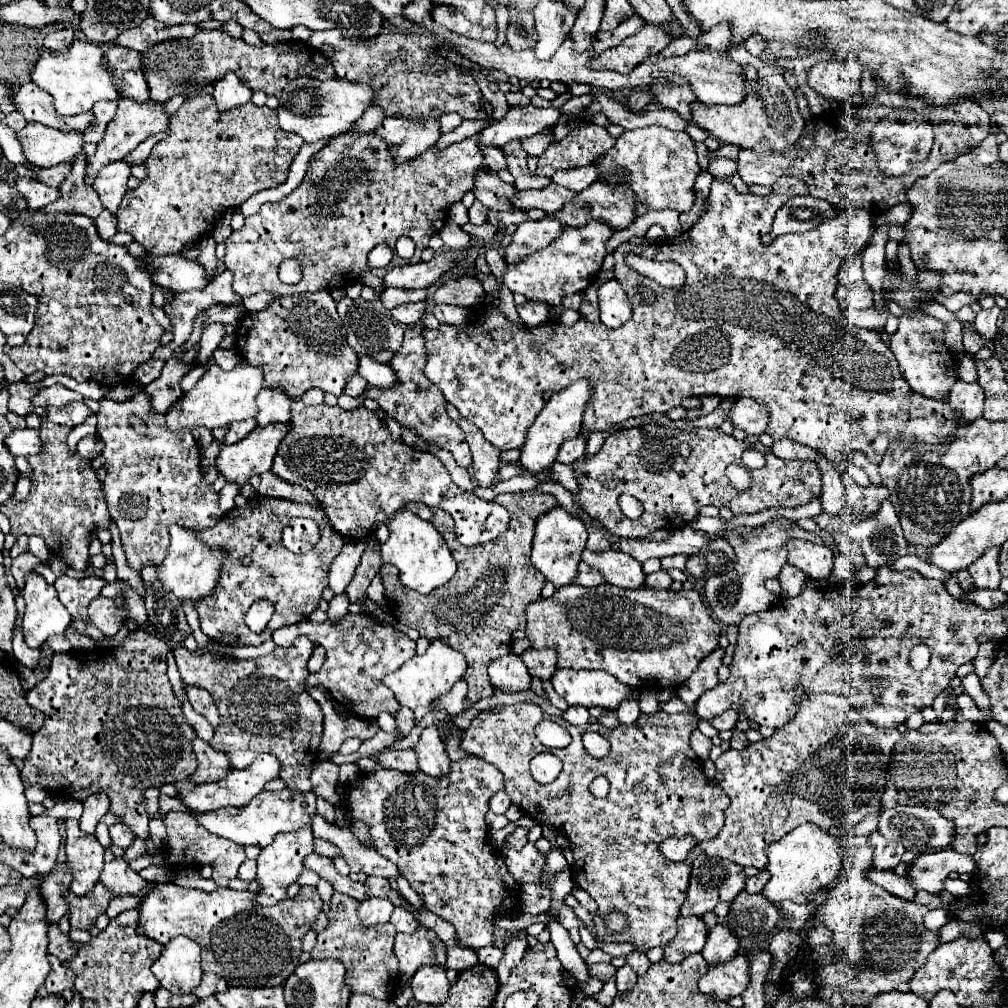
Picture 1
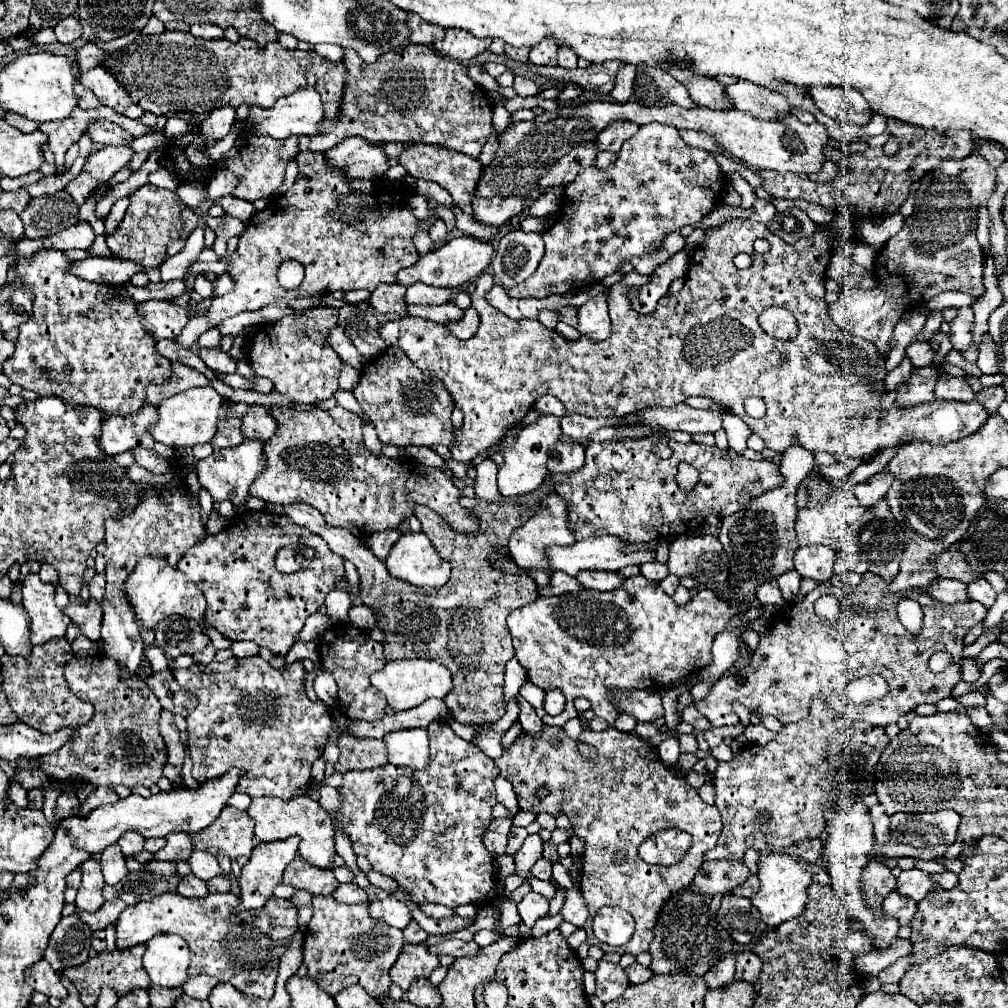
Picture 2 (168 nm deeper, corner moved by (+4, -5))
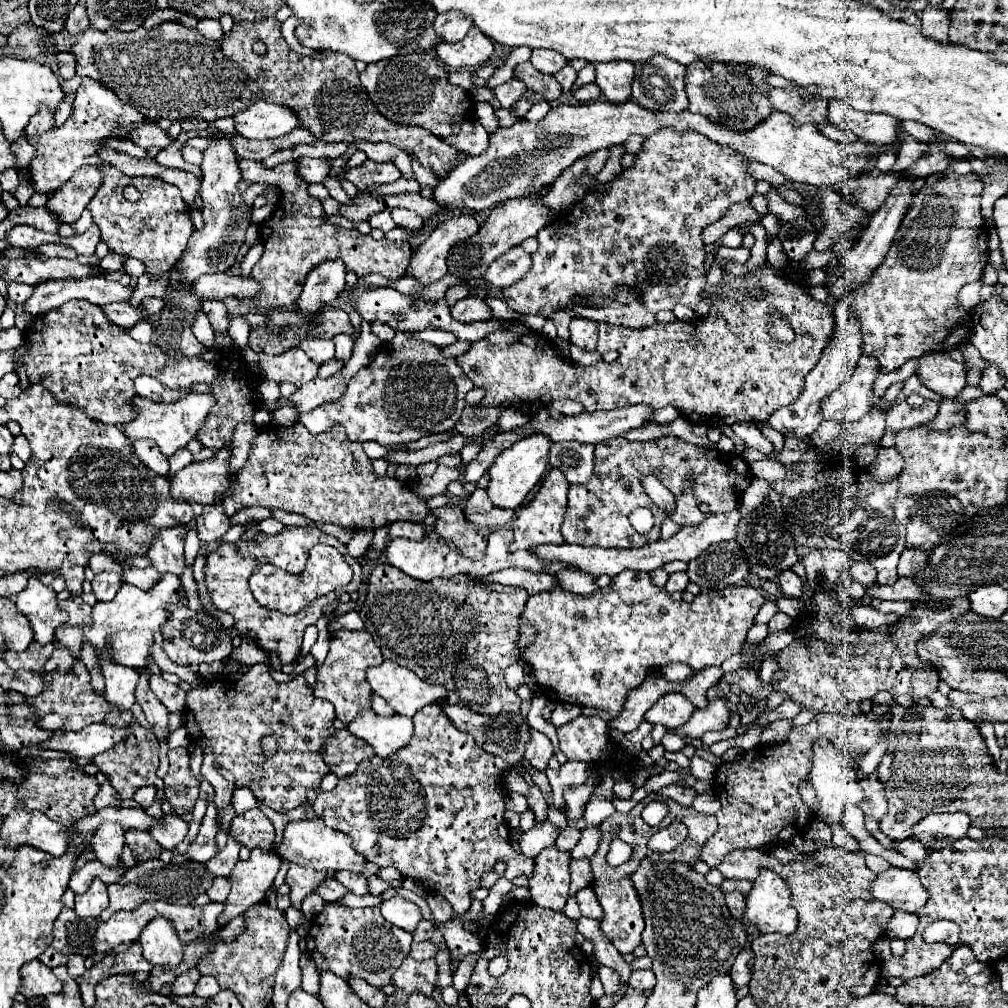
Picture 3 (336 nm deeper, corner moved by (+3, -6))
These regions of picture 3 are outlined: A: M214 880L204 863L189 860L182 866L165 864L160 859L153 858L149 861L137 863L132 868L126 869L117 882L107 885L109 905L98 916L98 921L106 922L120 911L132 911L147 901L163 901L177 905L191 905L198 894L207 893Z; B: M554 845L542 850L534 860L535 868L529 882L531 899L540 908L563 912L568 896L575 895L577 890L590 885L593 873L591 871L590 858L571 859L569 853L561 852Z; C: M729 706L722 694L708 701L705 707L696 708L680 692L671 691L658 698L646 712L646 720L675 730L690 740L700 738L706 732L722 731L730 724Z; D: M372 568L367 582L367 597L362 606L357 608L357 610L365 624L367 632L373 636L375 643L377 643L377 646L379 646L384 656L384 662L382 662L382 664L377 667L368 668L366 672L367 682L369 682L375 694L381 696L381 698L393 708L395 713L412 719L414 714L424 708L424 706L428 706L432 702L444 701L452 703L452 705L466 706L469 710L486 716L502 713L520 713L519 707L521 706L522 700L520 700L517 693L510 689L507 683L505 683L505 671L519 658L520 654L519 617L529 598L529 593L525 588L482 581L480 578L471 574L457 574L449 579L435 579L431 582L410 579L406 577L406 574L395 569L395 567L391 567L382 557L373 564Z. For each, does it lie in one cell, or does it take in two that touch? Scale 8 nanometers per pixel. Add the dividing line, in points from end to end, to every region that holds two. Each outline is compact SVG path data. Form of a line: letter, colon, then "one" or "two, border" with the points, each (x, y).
A: one
B: two, border (572, 859), (568, 863), (568, 895)
C: two, border (696, 709), (687, 721), (674, 729)
D: two, border (384, 660), (396, 661), (420, 677), (440, 683), (446, 690), (446, 700)

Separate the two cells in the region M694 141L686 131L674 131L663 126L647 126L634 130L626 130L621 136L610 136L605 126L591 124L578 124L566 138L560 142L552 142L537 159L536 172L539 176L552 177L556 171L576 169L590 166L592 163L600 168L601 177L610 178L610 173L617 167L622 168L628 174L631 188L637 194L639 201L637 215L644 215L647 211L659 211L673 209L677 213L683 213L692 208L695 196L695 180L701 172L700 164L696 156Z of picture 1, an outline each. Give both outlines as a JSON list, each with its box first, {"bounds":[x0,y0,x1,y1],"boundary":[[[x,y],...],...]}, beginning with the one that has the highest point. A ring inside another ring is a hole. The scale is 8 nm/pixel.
[{"bounds":[537,124,616,177],"boundary":[[[578,124],[566,138],[552,142],[537,159],[539,176],[552,177],[556,171],[590,166],[616,144],[605,126]]]},{"bounds":[595,125,701,216],"boundary":[[[653,125],[626,130],[616,138],[613,148],[597,157],[595,163],[604,179],[609,179],[610,173],[617,167],[628,174],[628,181],[639,201],[638,216],[647,211],[663,209],[673,209],[679,214],[690,210],[697,198],[695,180],[701,167],[696,155],[694,141],[686,131],[674,131]]]}]

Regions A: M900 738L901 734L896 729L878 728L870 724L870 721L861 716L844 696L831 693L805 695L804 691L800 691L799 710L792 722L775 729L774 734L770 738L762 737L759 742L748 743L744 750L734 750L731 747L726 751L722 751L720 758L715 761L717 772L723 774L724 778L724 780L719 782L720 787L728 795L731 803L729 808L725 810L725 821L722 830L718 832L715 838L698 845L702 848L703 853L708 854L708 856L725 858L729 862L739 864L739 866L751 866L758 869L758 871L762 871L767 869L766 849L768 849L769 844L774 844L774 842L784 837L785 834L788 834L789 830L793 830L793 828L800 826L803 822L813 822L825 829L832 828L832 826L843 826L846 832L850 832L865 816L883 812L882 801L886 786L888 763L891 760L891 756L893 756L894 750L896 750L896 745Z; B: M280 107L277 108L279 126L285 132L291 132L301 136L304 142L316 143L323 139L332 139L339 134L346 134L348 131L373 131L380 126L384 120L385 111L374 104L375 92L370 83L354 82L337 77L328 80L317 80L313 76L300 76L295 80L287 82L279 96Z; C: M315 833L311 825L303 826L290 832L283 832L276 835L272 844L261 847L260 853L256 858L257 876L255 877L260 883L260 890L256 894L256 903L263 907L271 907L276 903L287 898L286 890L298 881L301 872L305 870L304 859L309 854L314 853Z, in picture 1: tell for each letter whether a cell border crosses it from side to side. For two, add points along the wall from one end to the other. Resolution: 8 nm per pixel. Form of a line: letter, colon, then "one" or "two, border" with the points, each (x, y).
A: one
B: two, border (373, 103), (352, 126), (351, 130)
C: one

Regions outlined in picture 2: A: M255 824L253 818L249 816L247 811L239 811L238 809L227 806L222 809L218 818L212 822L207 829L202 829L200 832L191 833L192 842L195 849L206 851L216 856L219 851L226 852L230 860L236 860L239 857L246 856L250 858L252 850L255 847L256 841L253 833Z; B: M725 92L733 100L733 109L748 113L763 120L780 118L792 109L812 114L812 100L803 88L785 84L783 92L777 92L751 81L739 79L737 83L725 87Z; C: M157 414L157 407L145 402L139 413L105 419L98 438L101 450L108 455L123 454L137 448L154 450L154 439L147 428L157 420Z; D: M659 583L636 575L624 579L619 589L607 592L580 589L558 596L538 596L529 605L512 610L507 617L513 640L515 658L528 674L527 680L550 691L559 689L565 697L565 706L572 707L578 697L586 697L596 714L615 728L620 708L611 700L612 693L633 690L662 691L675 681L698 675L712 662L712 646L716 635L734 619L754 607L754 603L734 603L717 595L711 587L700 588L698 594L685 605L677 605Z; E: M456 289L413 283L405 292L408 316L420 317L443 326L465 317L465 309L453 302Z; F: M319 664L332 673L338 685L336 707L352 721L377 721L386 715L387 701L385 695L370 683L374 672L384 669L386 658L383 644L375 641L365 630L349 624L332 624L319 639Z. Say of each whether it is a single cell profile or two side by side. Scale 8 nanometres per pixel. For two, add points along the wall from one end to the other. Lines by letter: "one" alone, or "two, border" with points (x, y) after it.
A: one
B: one
C: one
D: one
E: two, border (452, 302), (449, 301), (441, 304), (414, 303), (407, 305)
F: one

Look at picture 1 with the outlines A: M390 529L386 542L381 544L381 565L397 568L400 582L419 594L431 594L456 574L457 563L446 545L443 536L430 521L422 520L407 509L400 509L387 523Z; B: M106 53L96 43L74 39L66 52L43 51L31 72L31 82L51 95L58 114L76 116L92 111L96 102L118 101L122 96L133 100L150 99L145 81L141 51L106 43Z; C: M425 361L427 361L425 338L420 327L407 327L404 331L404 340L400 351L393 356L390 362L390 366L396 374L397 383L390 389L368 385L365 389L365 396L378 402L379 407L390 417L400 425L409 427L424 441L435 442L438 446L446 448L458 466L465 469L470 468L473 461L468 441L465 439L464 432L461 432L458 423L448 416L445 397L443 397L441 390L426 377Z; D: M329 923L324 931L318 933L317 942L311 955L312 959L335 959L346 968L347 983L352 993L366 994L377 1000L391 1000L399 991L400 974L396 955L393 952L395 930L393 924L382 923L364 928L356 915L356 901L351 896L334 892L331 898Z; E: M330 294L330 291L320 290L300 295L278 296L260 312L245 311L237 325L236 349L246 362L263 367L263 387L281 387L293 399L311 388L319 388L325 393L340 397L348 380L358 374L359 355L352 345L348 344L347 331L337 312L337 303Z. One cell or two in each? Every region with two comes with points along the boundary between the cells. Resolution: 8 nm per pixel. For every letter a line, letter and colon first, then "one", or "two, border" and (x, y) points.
A: one
B: two, border (105, 53), (102, 61), (124, 81), (118, 89), (122, 95)
C: one
D: one
E: one

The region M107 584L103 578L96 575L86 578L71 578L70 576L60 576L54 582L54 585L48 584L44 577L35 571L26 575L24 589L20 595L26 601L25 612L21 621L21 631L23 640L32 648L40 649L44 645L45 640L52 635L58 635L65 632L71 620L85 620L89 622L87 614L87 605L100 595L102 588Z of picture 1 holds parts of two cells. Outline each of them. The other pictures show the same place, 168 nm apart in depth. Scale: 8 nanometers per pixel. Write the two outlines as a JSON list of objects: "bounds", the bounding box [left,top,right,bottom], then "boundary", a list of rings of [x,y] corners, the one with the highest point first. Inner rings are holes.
[{"bounds":[20,571,72,649],"boundary":[[[35,571],[26,575],[20,595],[26,601],[20,629],[28,646],[40,649],[48,637],[62,634],[71,624],[72,617],[58,599],[54,586]]]},{"bounds":[53,574,107,622],"boundary":[[[64,574],[56,579],[53,586],[58,594],[58,599],[70,613],[72,619],[89,622],[87,605],[90,605],[90,602],[100,595],[105,584],[107,582],[96,575],[78,579]]]}]

